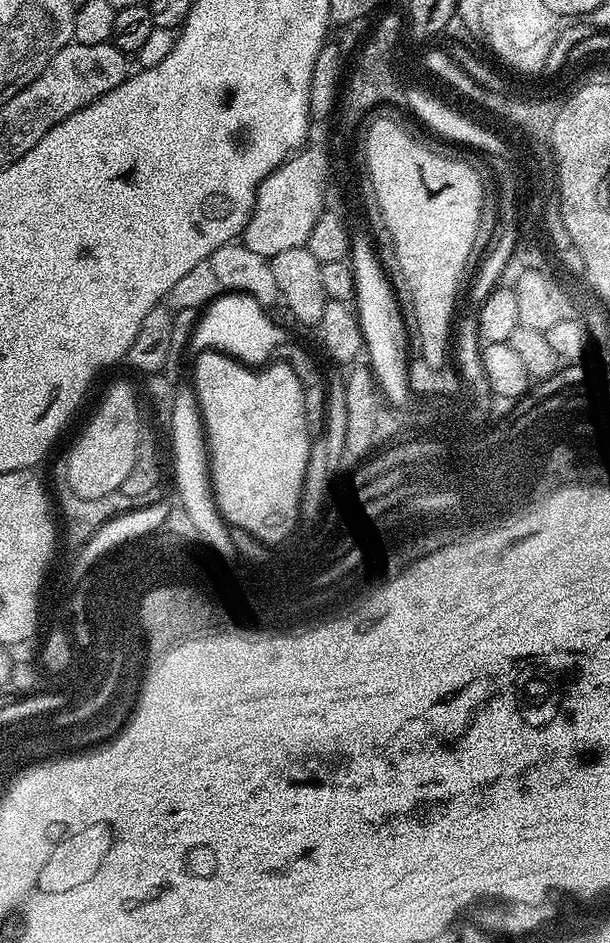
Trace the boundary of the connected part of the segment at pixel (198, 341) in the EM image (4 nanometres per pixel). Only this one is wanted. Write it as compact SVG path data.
M224 294L212 301L197 319L190 344L197 353L221 352L224 356L245 366L260 366L273 359L275 347L281 344L280 328L267 316L265 305L254 298L239 294Z

